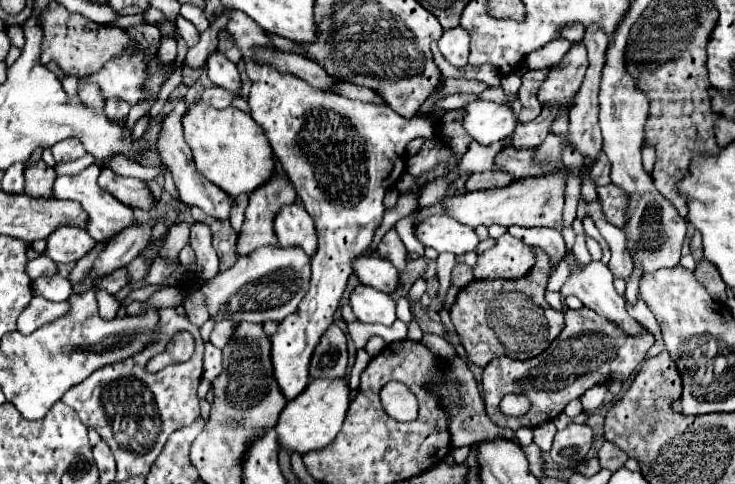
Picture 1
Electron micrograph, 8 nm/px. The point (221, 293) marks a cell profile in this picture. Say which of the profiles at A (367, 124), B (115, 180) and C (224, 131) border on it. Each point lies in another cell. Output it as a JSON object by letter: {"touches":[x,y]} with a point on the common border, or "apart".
{"A":{"touches":[306,293]},"B":"apart","C":"apart"}

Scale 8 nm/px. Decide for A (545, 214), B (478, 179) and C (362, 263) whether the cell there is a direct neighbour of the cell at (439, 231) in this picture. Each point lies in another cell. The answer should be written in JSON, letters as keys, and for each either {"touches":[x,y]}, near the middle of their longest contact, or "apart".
{"A":{"touches":[460,221]},"B":"apart","C":"apart"}

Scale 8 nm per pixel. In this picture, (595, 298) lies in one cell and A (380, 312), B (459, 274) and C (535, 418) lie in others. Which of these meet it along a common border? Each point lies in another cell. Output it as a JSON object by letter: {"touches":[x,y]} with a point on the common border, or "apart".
{"A":"apart","B":"apart","C":{"touches":[615,324]}}

